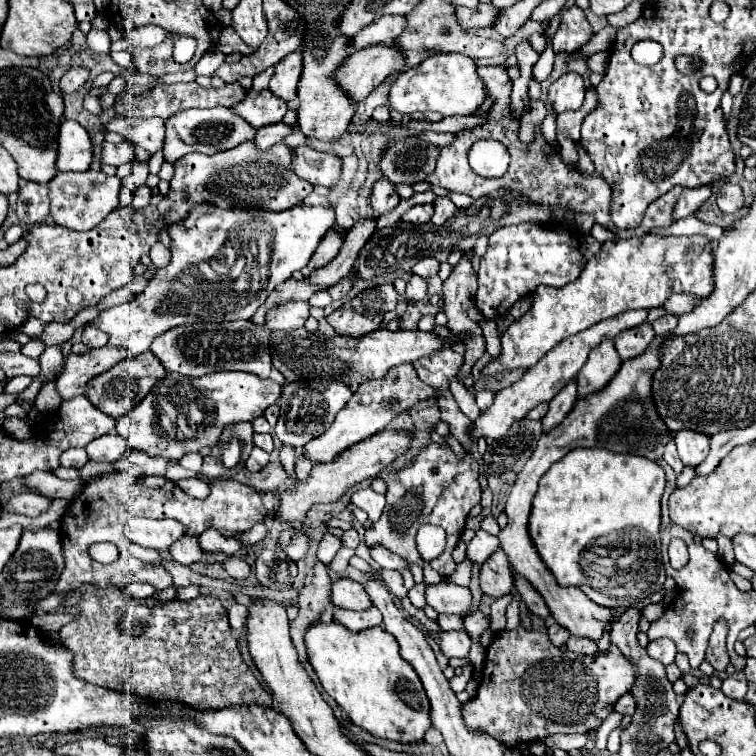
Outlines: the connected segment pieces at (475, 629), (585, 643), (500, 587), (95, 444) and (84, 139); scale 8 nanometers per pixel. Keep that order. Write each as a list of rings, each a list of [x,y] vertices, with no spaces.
[[[472,612],[472,614],[468,614],[466,618],[462,618],[462,624],[464,624],[464,630],[466,630],[466,634],[470,636],[470,640],[480,644],[480,638],[482,638],[484,630],[488,628],[490,620],[488,620],[482,612]]]
[[[570,636],[566,646],[568,646],[568,650],[572,650],[574,654],[580,654],[580,656],[596,656],[598,654],[598,646],[588,638]]]
[[[500,548],[480,568],[480,590],[490,598],[500,598],[510,594],[512,588],[512,568]]]
[[[104,434],[86,446],[88,458],[92,462],[116,462],[128,450],[126,440],[120,434]]]
[[[64,120],[58,134],[58,172],[84,172],[92,162],[92,142],[88,132],[74,120]]]

